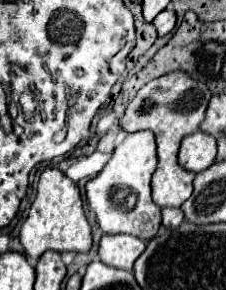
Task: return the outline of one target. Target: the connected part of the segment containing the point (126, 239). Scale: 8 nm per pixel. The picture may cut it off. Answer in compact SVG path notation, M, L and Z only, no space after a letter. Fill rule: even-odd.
M103 235L99 243L99 257L103 263L117 269L133 269L135 259L145 251L145 241L135 235Z

